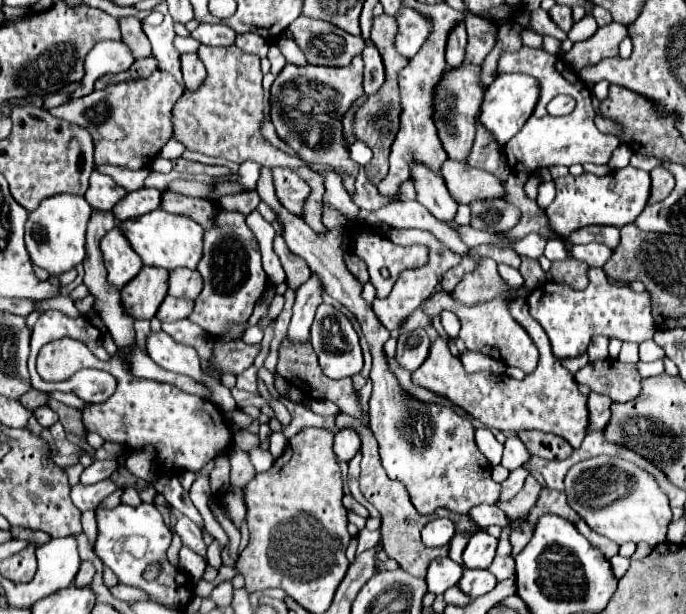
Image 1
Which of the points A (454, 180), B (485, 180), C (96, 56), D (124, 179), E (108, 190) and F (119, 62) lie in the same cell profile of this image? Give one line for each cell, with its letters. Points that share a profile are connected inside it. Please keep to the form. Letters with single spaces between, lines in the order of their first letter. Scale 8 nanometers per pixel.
A B
C F
D
E

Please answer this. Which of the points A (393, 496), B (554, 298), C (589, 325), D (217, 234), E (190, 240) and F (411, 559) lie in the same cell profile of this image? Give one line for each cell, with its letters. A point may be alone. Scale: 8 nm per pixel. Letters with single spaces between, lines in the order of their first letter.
A F
B C
D
E

